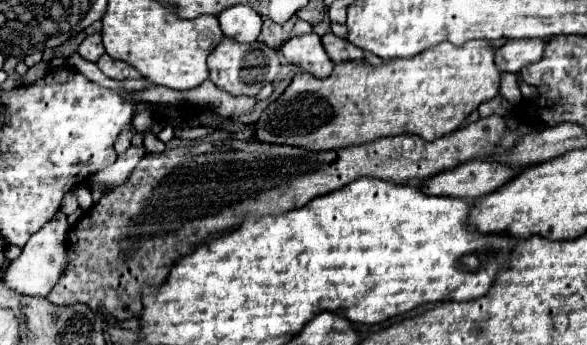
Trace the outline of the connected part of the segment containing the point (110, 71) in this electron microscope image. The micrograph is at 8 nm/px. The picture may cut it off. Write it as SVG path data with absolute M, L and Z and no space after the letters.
M103 54L99 60L97 60L97 66L101 68L101 72L109 78L115 78L115 80L125 80L125 78L141 78L141 74L131 68L129 64L121 62L121 60L115 60L107 54Z

